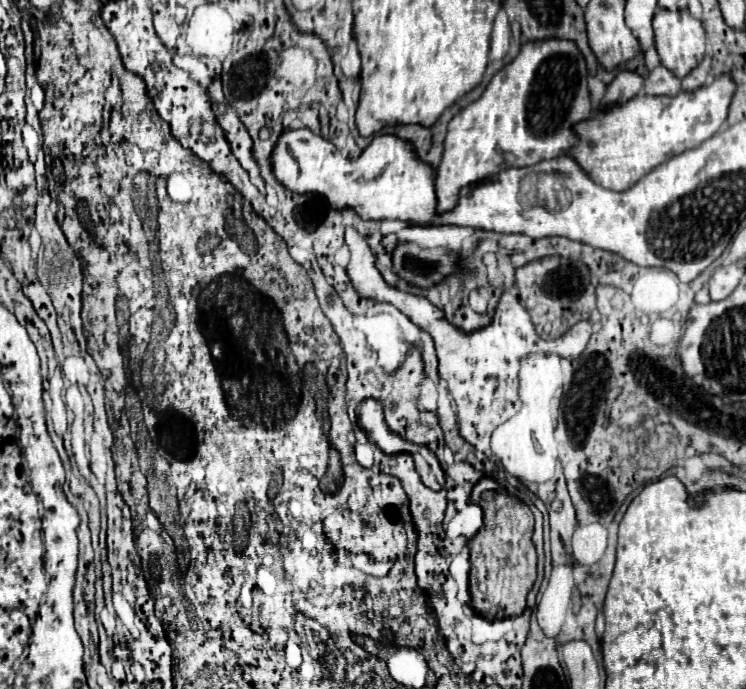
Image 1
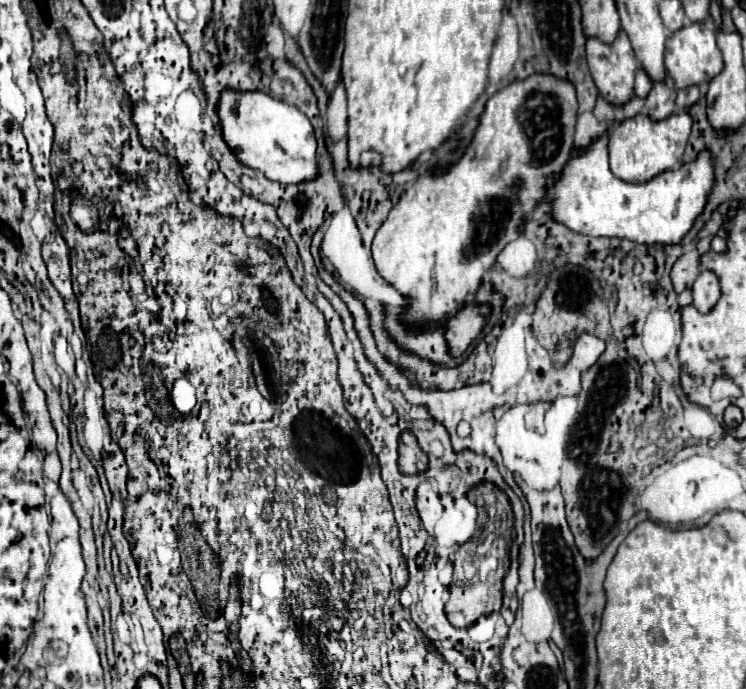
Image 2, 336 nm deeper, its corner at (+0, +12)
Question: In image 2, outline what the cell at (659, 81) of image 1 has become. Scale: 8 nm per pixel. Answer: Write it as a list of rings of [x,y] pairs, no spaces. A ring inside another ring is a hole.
[[[656,82],[646,98],[646,110],[650,120],[664,120],[664,116],[670,116],[676,106],[674,100],[676,92],[670,90],[664,82]]]

